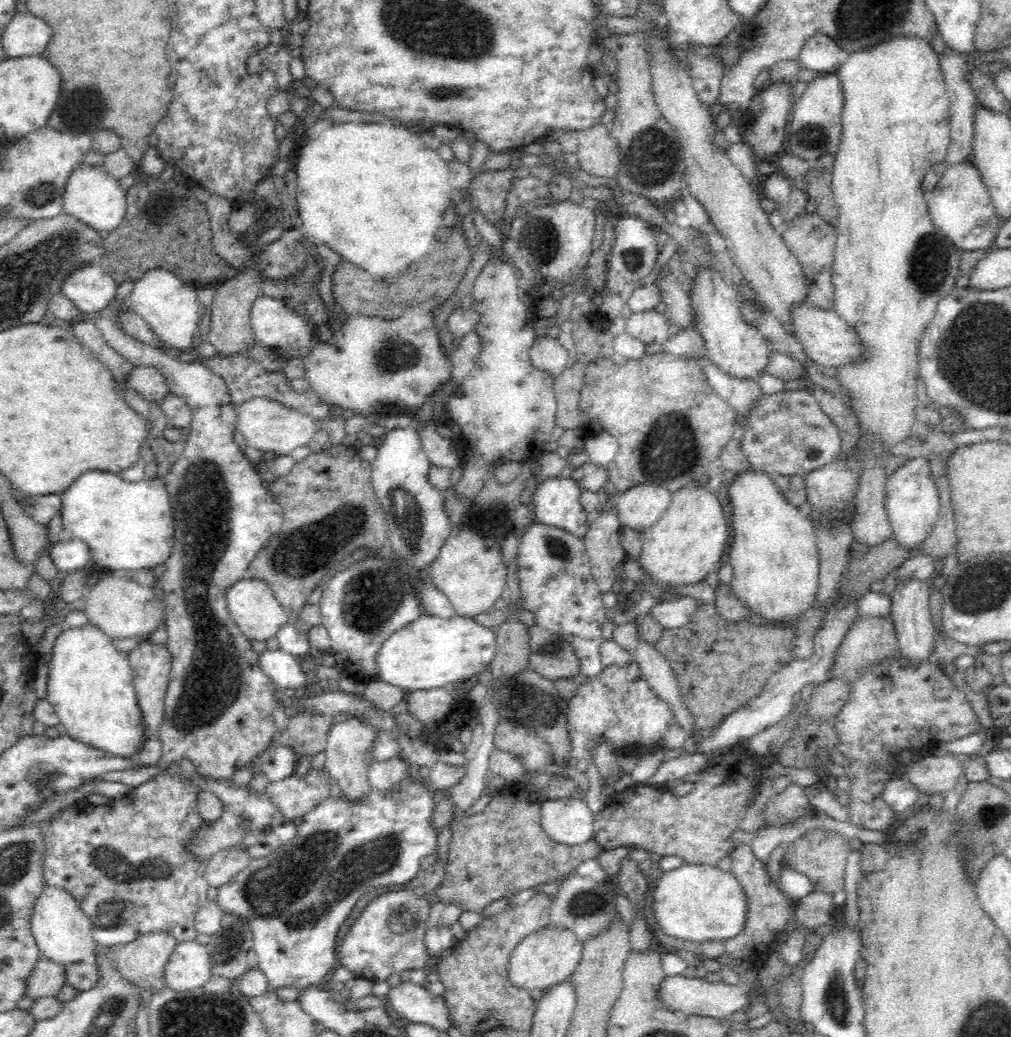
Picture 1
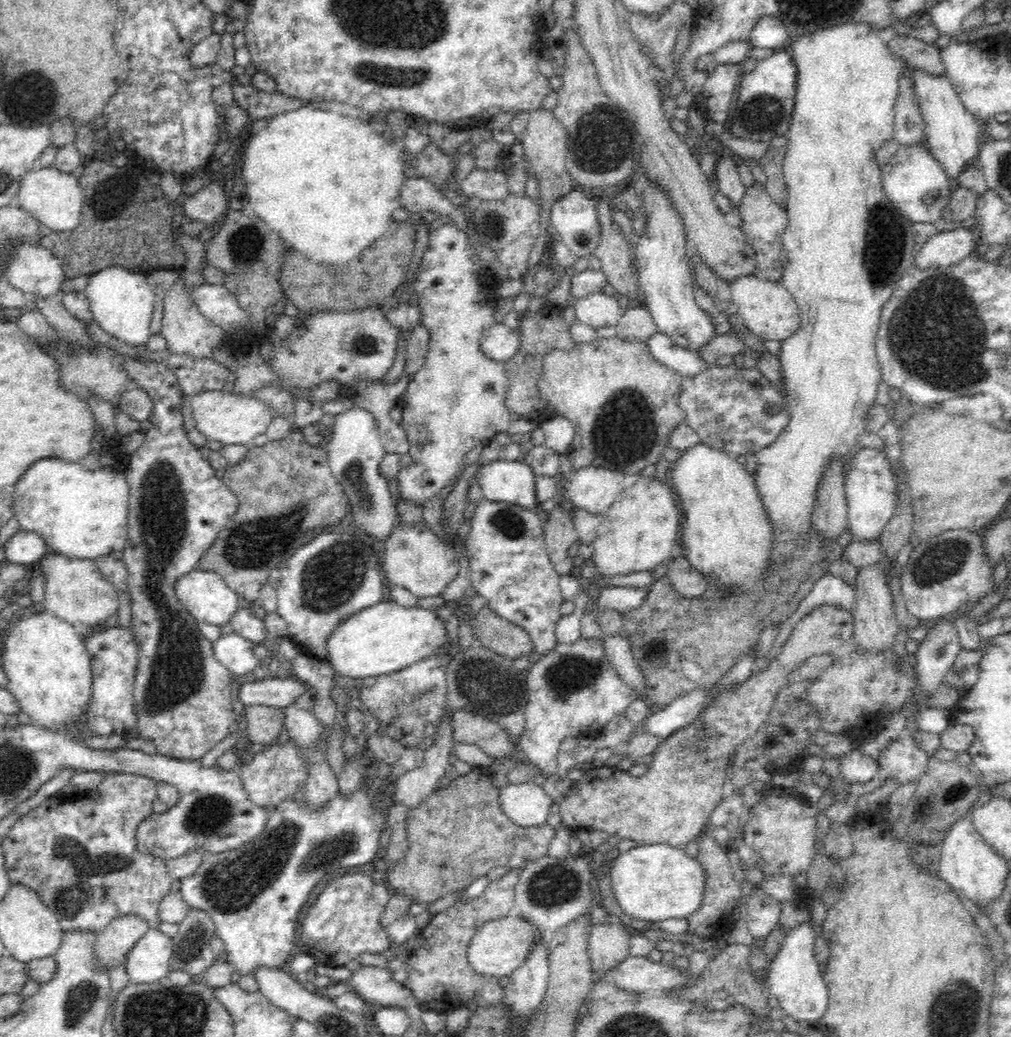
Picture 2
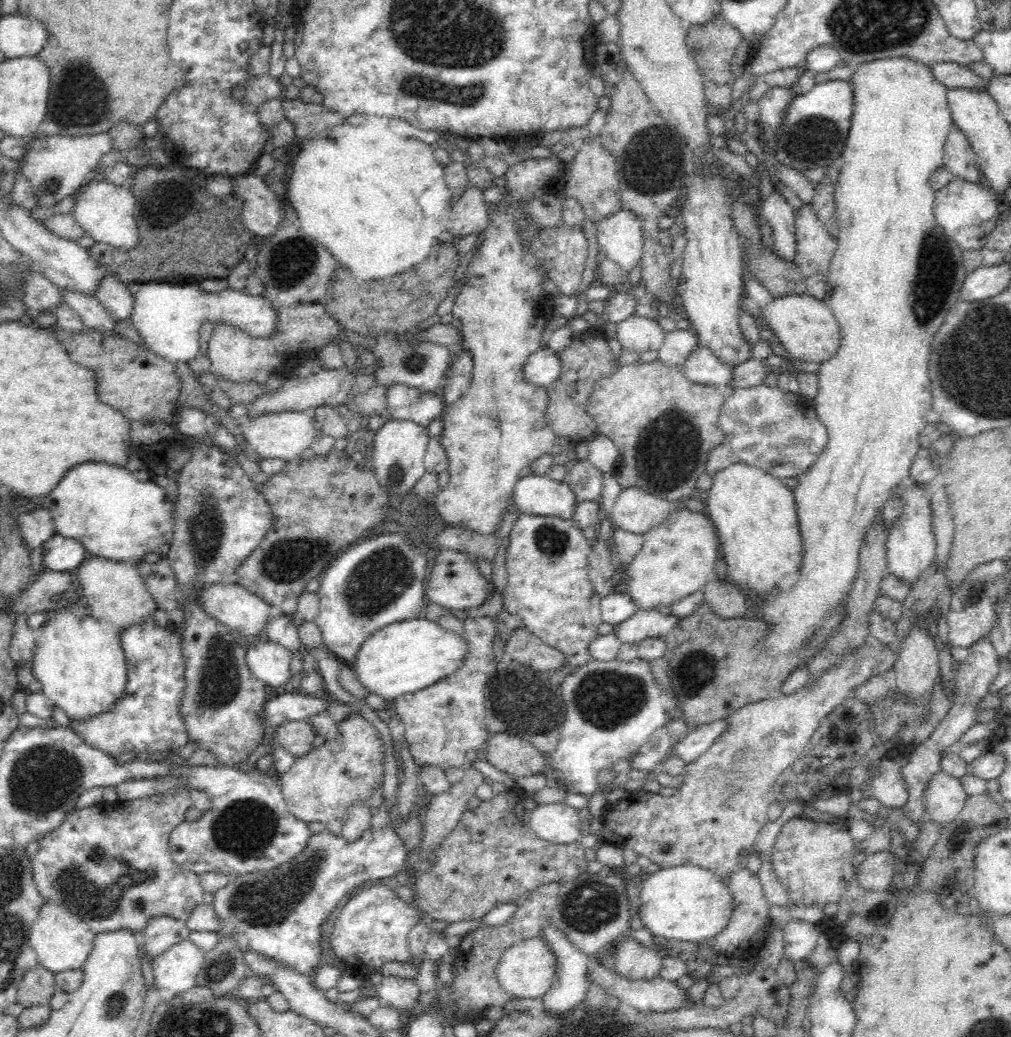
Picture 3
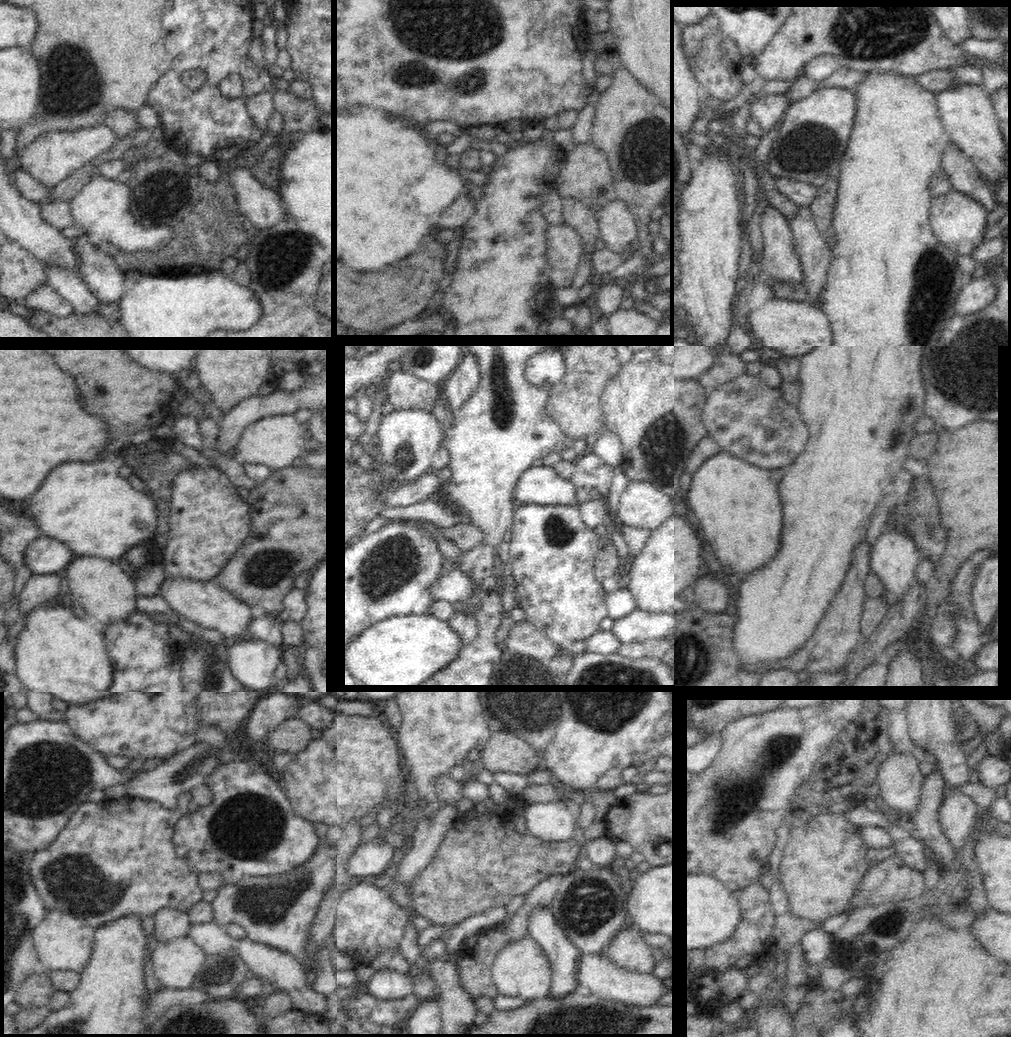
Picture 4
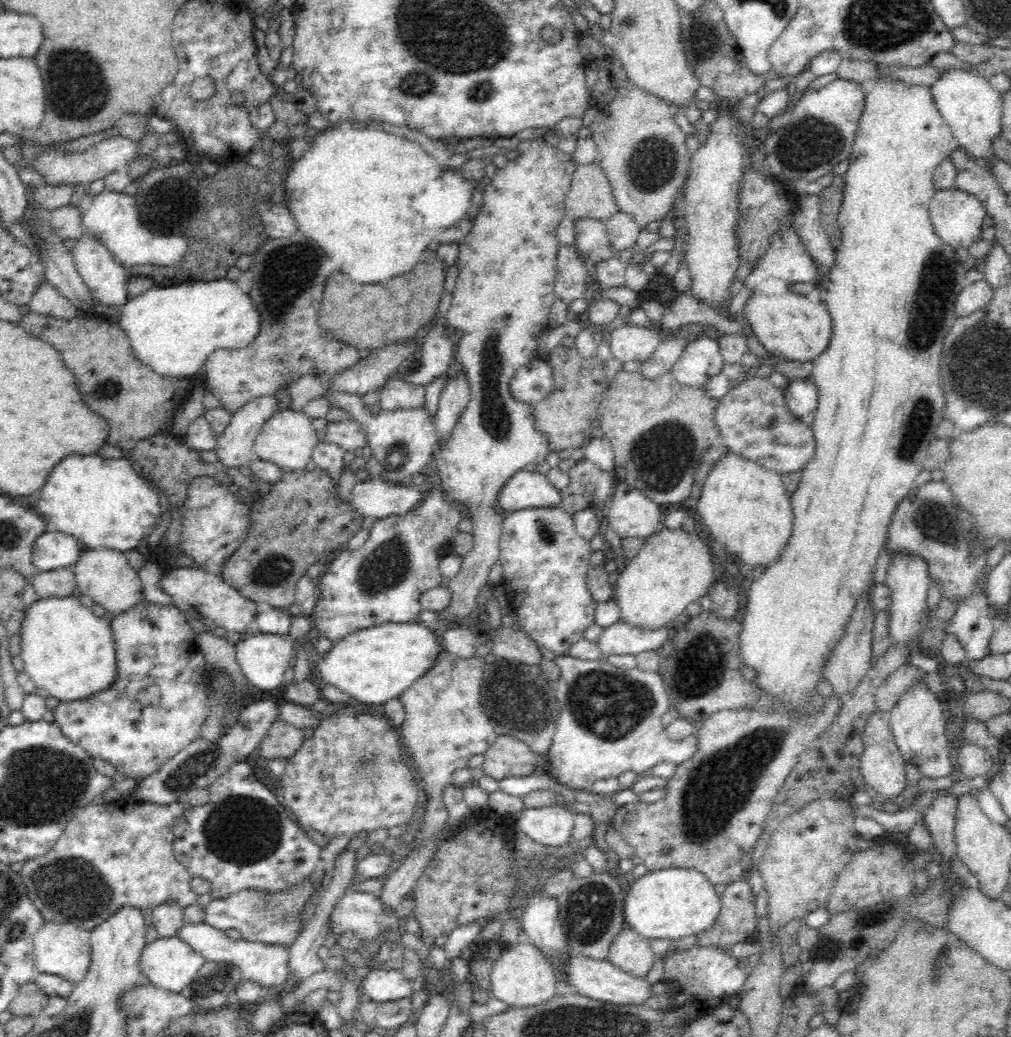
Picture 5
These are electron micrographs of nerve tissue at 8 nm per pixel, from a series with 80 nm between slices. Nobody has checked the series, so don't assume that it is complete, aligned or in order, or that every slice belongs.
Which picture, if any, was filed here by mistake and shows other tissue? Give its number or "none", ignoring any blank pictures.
none

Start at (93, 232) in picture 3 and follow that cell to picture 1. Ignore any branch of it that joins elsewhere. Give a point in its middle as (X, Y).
(100, 201)

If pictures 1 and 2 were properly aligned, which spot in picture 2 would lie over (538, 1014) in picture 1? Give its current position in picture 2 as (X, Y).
(506, 996)

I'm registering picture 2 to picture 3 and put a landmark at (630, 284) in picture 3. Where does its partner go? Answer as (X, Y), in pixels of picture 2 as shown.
(582, 265)

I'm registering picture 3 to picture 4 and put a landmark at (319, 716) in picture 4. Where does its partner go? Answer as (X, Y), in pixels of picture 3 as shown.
(316, 719)

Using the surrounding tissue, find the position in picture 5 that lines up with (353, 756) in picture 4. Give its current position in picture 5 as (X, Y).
(355, 759)

